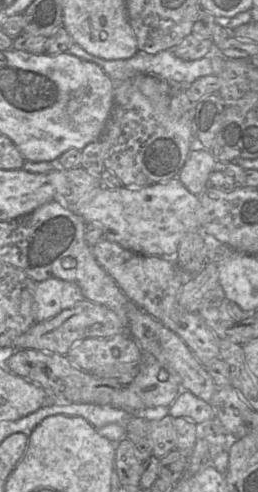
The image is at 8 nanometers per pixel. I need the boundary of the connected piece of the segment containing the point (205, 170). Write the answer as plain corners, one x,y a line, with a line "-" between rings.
190,151
177,178
188,191
199,196
209,186
209,176
216,162
210,151

